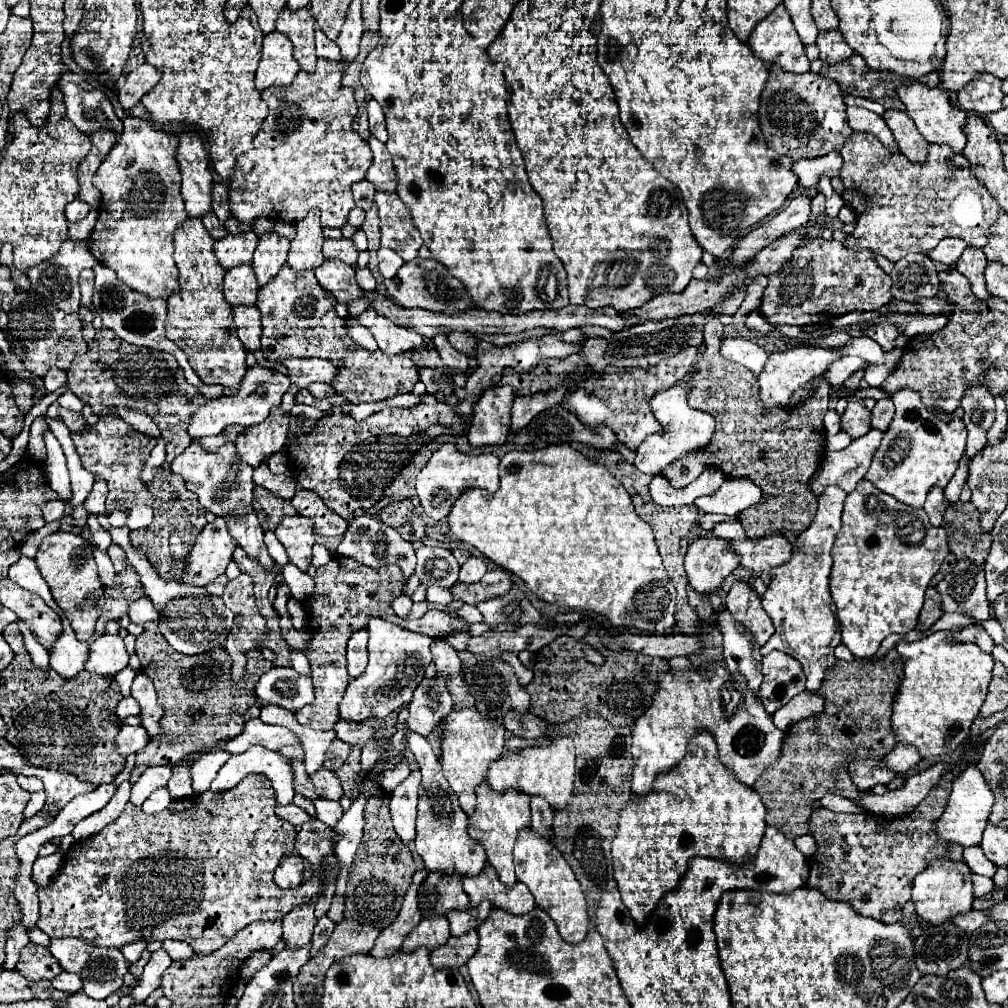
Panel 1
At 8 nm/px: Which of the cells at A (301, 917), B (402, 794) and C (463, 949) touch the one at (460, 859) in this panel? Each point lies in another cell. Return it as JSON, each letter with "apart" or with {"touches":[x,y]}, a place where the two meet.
{"A":"apart","B":{"touches":[417,803]},"C":"apart"}

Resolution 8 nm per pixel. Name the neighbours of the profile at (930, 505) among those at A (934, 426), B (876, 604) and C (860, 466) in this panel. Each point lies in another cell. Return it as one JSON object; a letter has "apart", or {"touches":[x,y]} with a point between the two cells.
{"A":{"touches":[928,491]},"B":{"touches":[929,520]},"C":"apart"}

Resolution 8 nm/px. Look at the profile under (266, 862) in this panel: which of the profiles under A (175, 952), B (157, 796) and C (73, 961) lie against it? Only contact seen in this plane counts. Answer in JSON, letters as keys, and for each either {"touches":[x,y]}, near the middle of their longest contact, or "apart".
{"A":{"touches":[181,940]},"B":{"touches":[155,813]},"C":{"touches":[87,942]}}

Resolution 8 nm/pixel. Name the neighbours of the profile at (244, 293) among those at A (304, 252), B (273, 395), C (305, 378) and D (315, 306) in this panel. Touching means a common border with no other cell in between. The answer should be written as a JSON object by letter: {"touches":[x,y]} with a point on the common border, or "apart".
{"A":"apart","B":"apart","C":"apart","D":{"touches":[256,295]}}

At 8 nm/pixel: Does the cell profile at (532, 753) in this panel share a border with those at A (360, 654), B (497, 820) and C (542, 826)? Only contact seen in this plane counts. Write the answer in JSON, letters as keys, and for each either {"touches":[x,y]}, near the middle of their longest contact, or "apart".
{"A":"apart","B":{"touches":[507,789]},"C":{"touches":[546,801]}}

